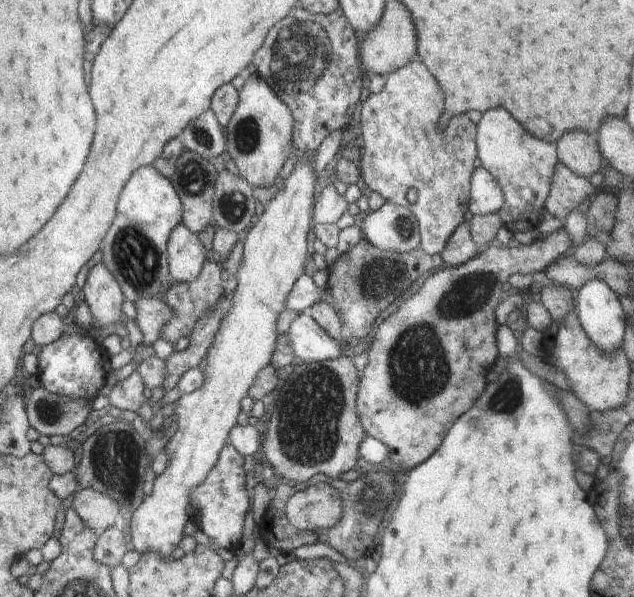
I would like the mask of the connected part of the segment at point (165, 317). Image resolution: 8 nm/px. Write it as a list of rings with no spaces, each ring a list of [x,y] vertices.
[[[160,296],[144,298],[135,307],[138,312],[136,322],[144,335],[144,341],[138,351],[144,351],[144,348],[160,338],[164,326],[167,326],[172,319],[173,311],[172,307],[165,304]]]

